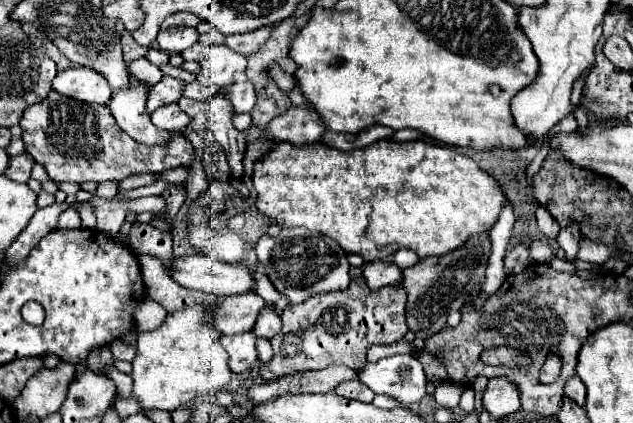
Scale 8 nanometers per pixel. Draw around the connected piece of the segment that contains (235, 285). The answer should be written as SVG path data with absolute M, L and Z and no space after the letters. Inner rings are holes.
M202 253L174 259L170 277L182 287L212 295L242 295L254 285L248 267L222 263Z

